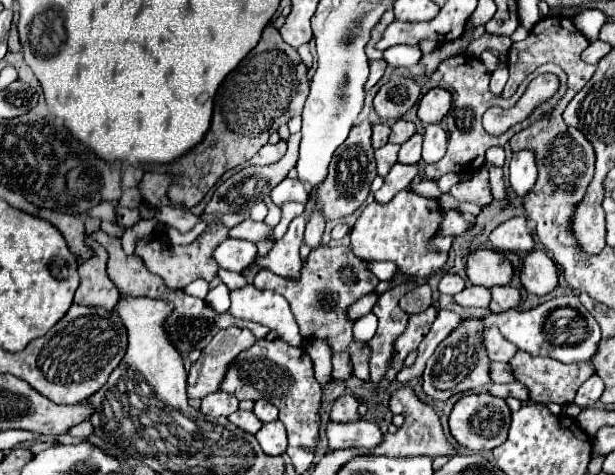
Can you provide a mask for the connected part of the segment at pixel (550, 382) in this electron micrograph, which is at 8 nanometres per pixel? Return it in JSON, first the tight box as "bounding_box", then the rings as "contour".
{"bounding_box":[508,351,596,405],"contour":[[[516,351],[516,355],[508,361],[508,365],[512,367],[512,375],[516,377],[516,381],[520,381],[528,391],[530,391],[530,401],[532,403],[558,403],[558,405],[570,405],[576,397],[578,387],[596,373],[596,369],[592,367],[592,363],[560,363],[556,359],[550,357],[534,357],[528,355],[524,351]]]}

